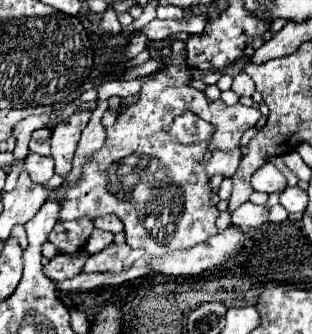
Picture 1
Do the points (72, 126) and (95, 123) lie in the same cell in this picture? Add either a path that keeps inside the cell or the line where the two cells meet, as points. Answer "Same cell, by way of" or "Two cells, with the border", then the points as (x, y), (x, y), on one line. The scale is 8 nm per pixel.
Two cells, with the border (65, 178), (72, 171), (74, 152), (77, 150), (78, 140), (80, 140), (82, 132), (89, 124), (93, 112)

